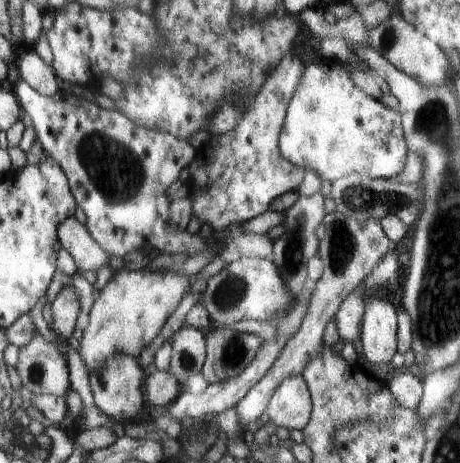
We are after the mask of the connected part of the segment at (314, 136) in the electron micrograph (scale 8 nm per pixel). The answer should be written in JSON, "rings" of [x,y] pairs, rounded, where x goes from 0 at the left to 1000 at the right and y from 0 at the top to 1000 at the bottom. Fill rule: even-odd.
{"rings":[[[700,125],[661,140],[659,160],[622,238],[604,317],[617,343],[641,359],[683,367],[700,389],[715,393],[728,393],[759,374],[846,389],[874,371],[889,333],[872,246],[789,194],[776,194],[737,132]]]}

